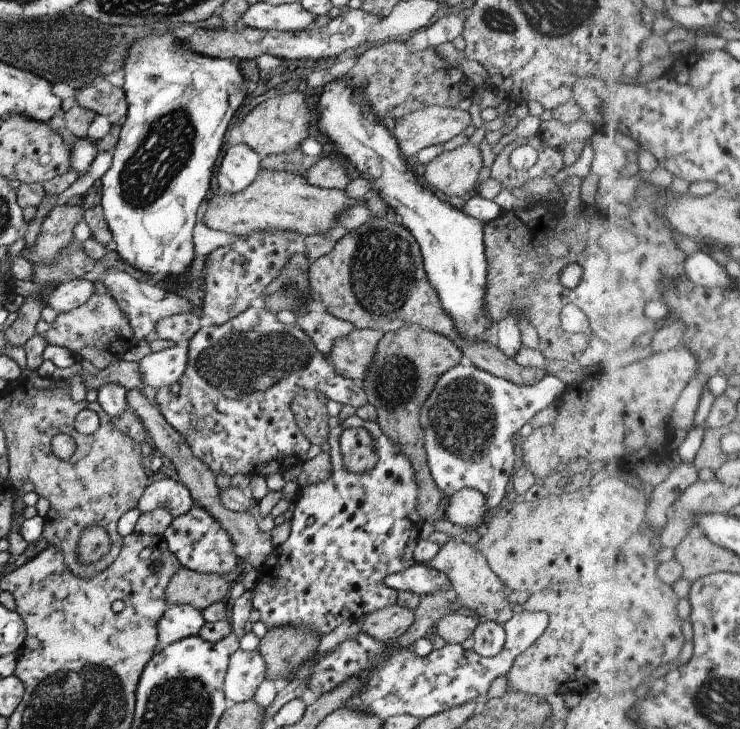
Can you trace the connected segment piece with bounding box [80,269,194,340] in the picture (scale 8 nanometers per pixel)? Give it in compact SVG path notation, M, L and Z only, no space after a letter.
M105 269L104 272L100 272L98 275L91 272L80 277L80 279L102 281L102 284L107 288L107 292L112 295L112 298L115 298L120 310L126 315L134 336L138 340L146 339L146 336L155 329L156 323L161 318L180 313L194 313L192 305L187 300L182 302L180 300L181 296L176 293L167 292L162 300L148 298L148 296L144 295L144 292L140 291L140 282L125 271L112 272L110 269Z

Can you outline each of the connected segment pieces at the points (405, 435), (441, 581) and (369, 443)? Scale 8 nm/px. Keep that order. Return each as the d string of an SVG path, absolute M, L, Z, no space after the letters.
M404 325L395 331L388 331L377 342L377 351L374 353L372 362L366 369L366 374L362 380L369 403L376 407L376 421L379 427L395 445L400 445L401 449L409 456L419 486L417 511L422 520L431 520L432 514L434 514L434 512L438 510L438 506L442 504L443 494L440 492L439 486L436 486L436 483L433 481L427 463L425 434L419 423L420 411L426 399L430 396L440 375L460 364L463 353L464 352L458 349L456 341L445 337L444 334L438 334L416 325Z
M414 563L403 571L389 574L385 578L385 584L398 592L410 591L419 596L432 594L440 589L452 589L446 574L424 563Z
M350 427L340 437L343 467L355 475L371 471L378 462L374 437L364 427Z

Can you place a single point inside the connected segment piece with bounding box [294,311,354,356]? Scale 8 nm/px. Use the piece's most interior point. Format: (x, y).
(324, 328)

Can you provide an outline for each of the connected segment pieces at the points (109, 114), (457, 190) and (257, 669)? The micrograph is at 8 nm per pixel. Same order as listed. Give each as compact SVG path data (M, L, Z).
M108 81L87 84L81 90L76 90L75 98L76 105L95 112L96 115L109 118L112 124L117 124L120 118L127 116L128 103L124 89Z
M465 143L454 150L444 150L426 164L428 184L451 197L466 198L476 192L478 174L484 170L481 146Z
M238 649L230 657L223 691L229 704L245 703L252 700L258 685L264 680L266 665L258 650Z

